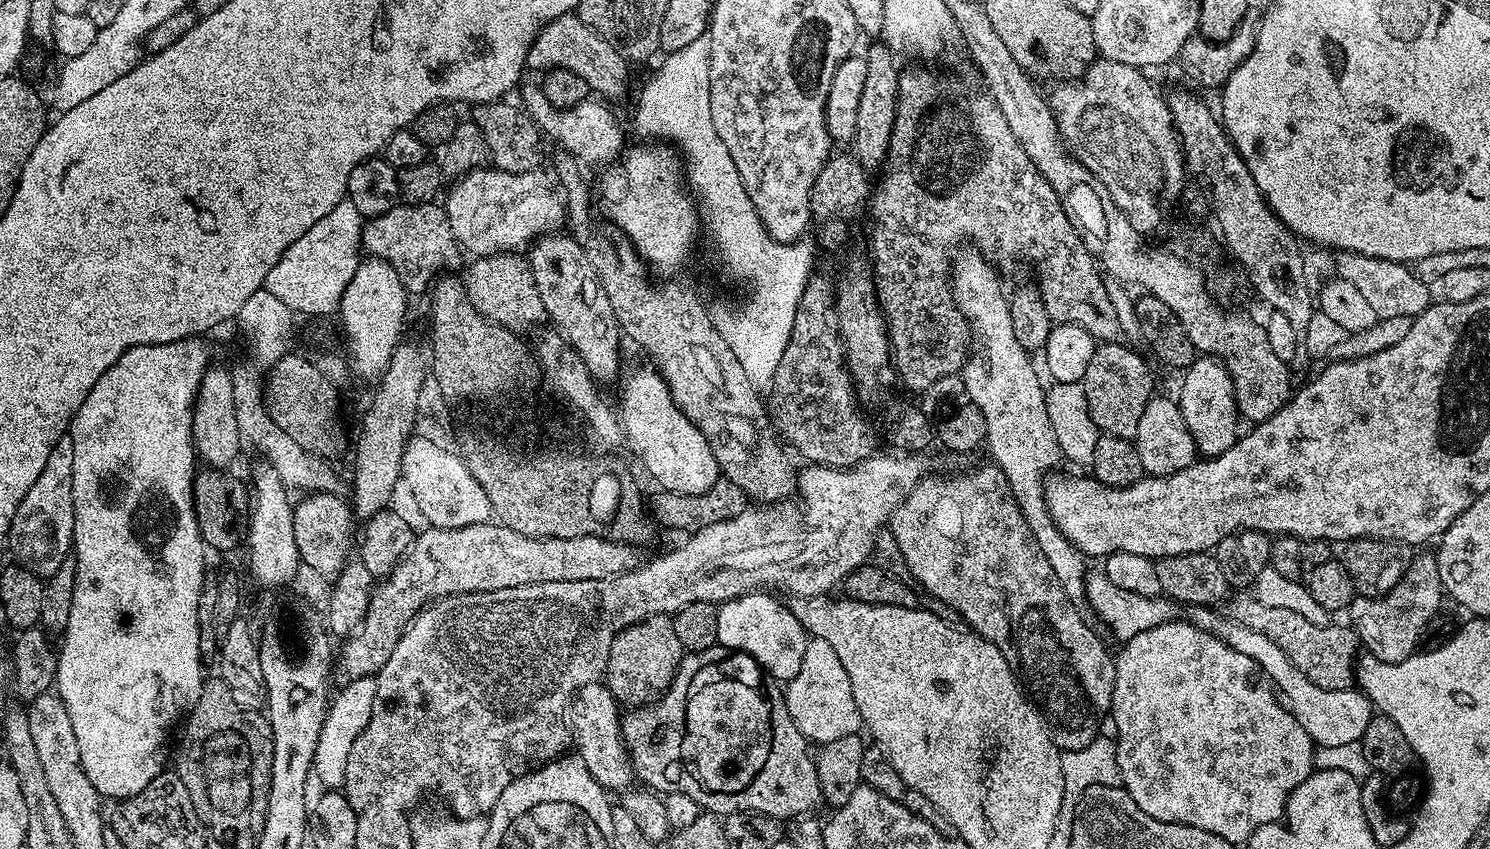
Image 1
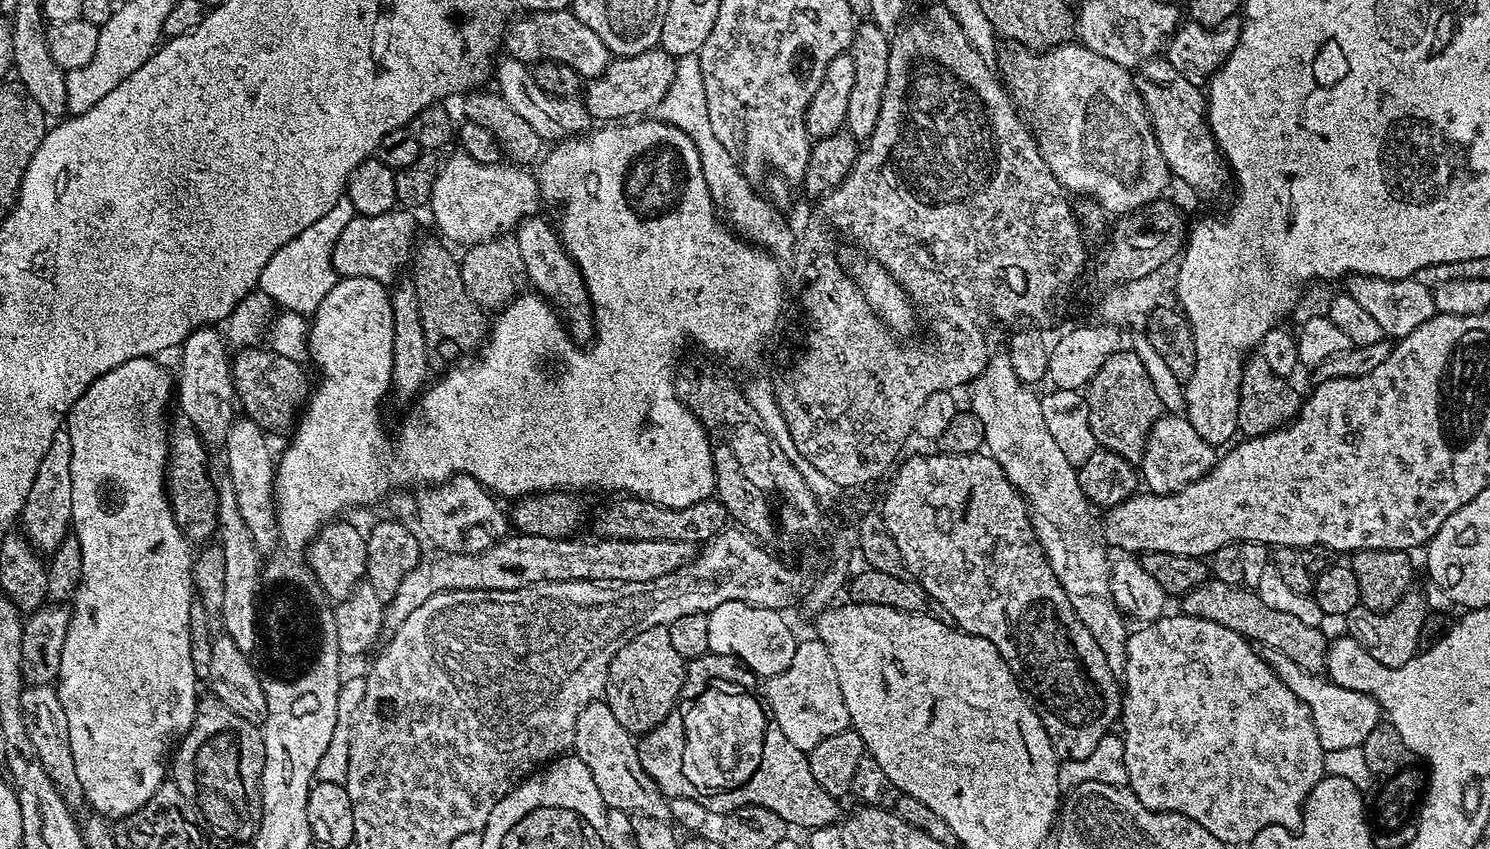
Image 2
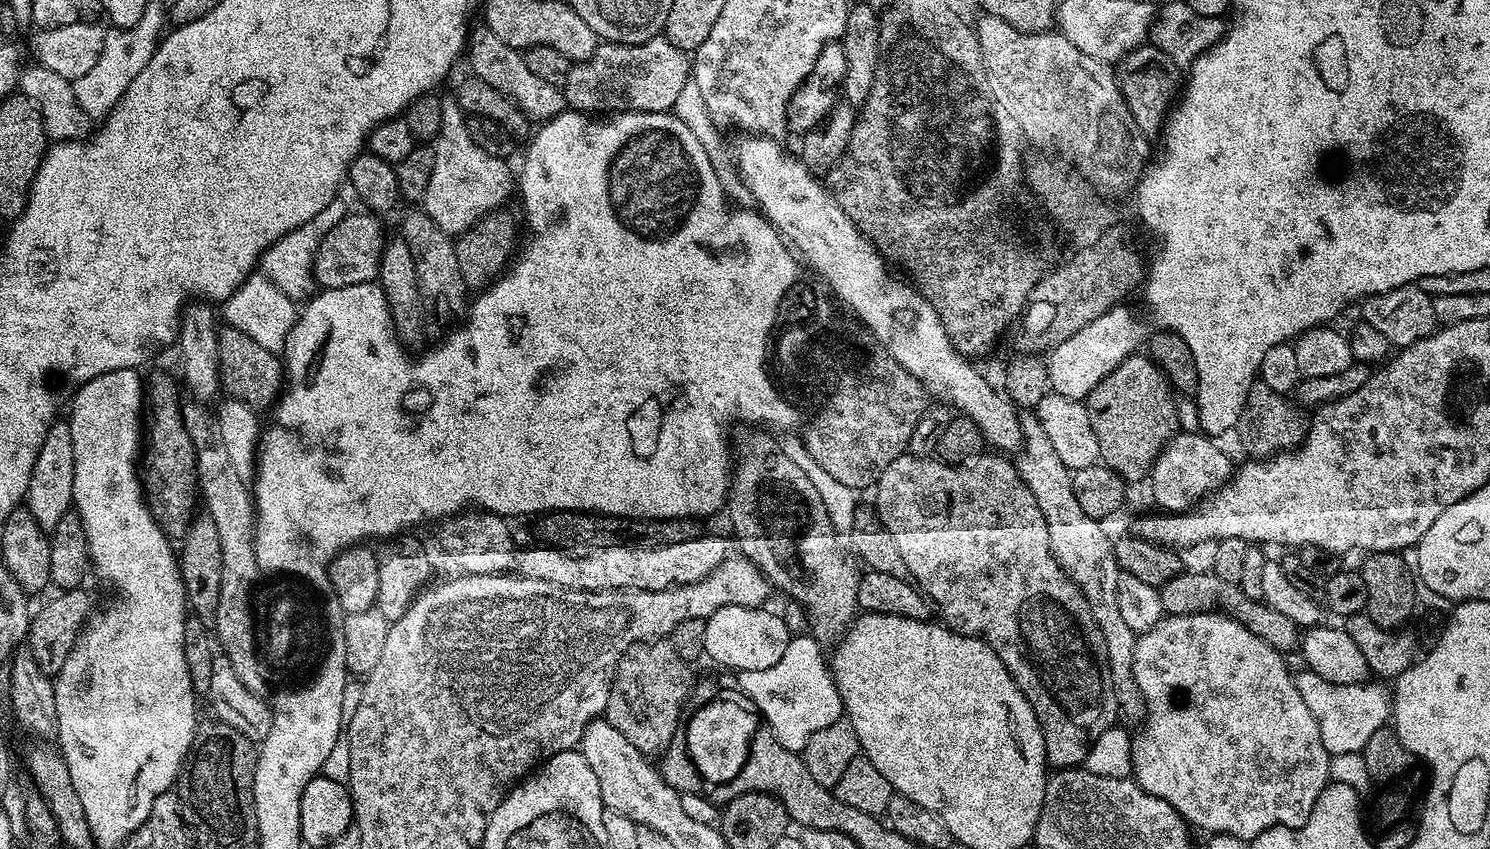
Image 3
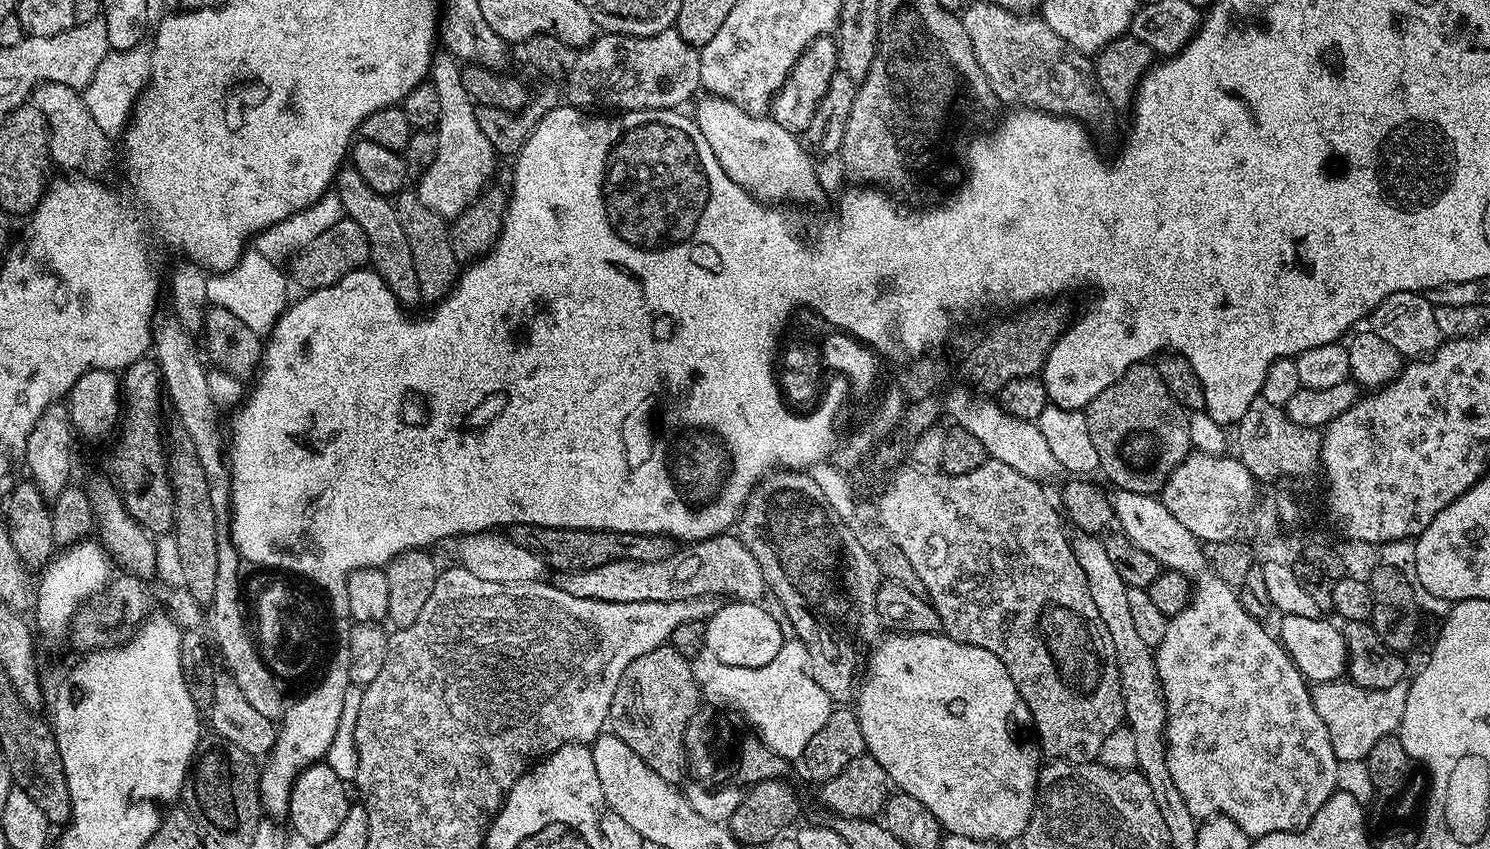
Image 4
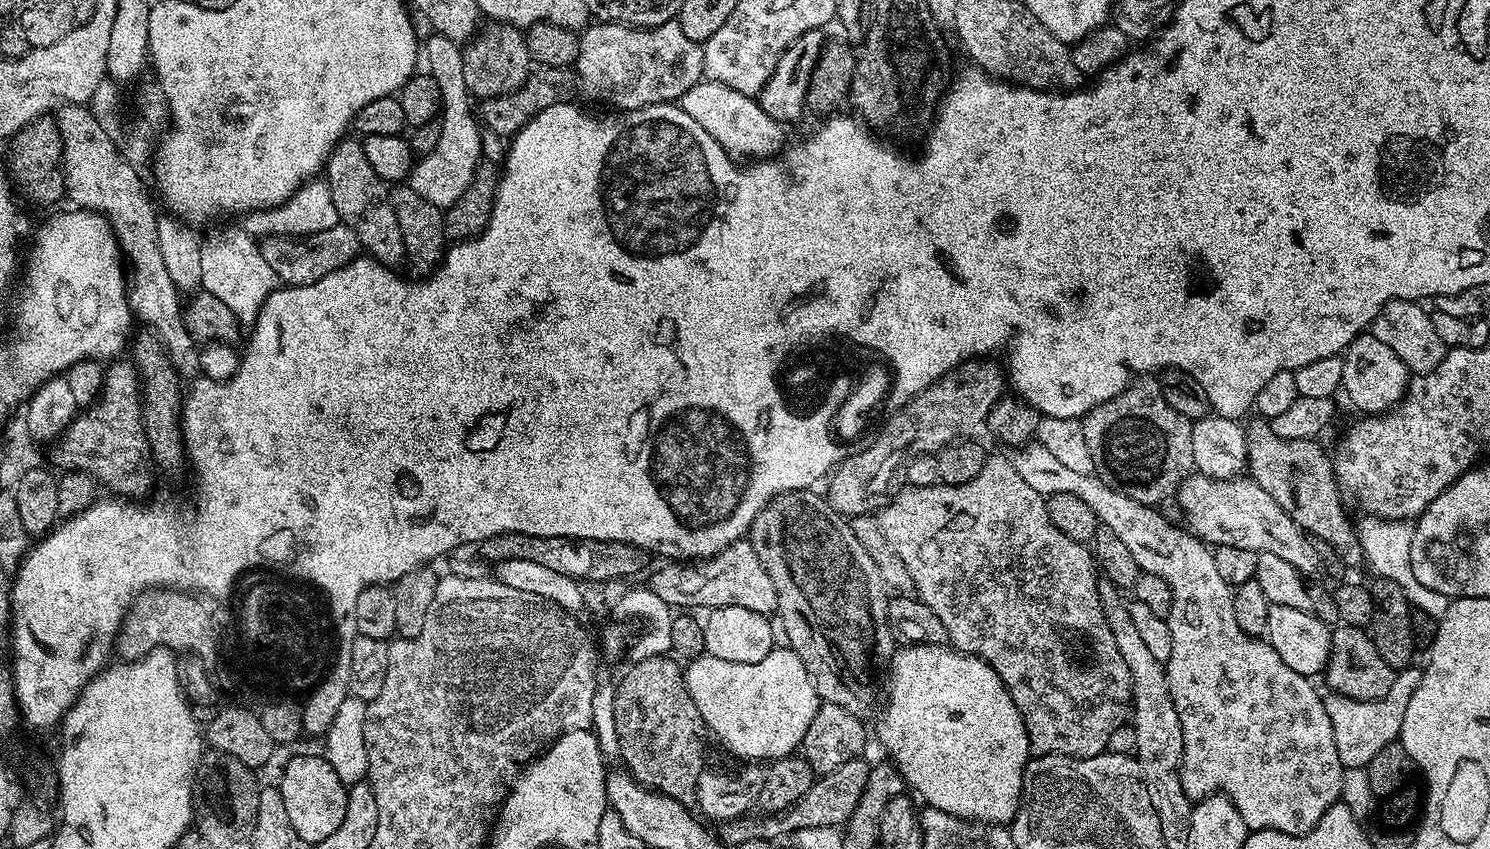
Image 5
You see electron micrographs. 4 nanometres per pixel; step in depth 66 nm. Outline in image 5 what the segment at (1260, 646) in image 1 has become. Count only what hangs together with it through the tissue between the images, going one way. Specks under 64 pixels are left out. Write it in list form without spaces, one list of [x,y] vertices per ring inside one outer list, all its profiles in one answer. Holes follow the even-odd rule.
[[[1416,666],[1397,671],[1390,694],[1380,700],[1355,700],[1339,694],[1324,696],[1326,714],[1330,714],[1330,726],[1334,726],[1334,746],[1338,746],[1338,758],[1345,768],[1367,769],[1382,746],[1397,743],[1406,706],[1410,706],[1410,698],[1414,698],[1414,690],[1420,685],[1420,673],[1421,669]]]

